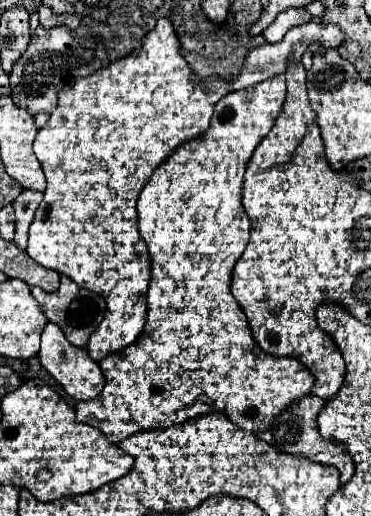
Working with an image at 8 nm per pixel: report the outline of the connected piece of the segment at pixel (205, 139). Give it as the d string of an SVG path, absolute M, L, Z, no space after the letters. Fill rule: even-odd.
M284 75L262 81L246 93L234 91L216 103L210 129L176 149L150 177L138 197L138 231L148 245L152 259L152 281L148 289L148 321L134 345L100 361L106 385L100 399L80 401L76 421L100 429L110 443L120 443L138 431L162 429L184 423L204 413L226 413L244 431L264 433L286 405L312 393L314 377L294 357L264 353L252 337L248 319L230 293L232 269L250 239L248 215L242 207L244 169L274 121L286 99Z

